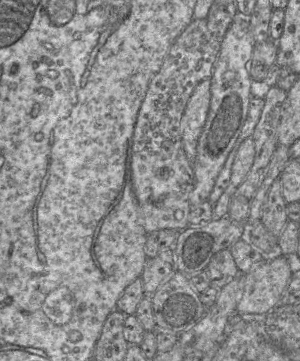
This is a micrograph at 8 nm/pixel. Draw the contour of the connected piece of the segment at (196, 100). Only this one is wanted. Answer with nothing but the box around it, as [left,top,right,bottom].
[181,78,211,162]

